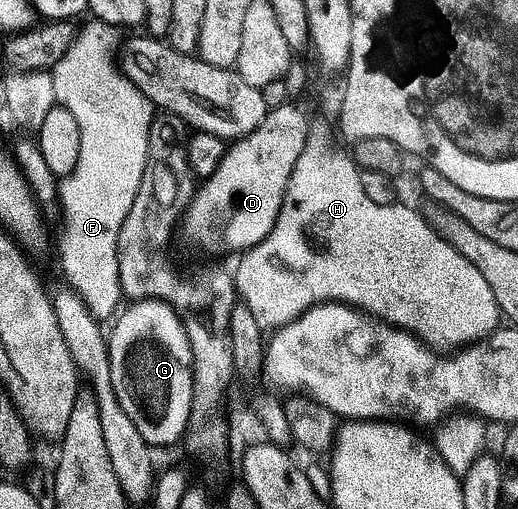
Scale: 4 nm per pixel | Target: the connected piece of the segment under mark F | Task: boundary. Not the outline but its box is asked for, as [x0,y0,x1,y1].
[51,21,155,321]

